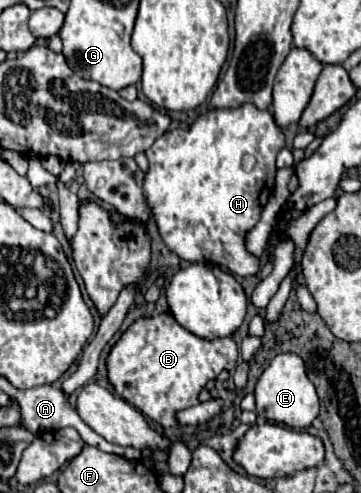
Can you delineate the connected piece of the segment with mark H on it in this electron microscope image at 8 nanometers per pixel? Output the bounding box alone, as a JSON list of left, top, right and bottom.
[144,104,286,276]

